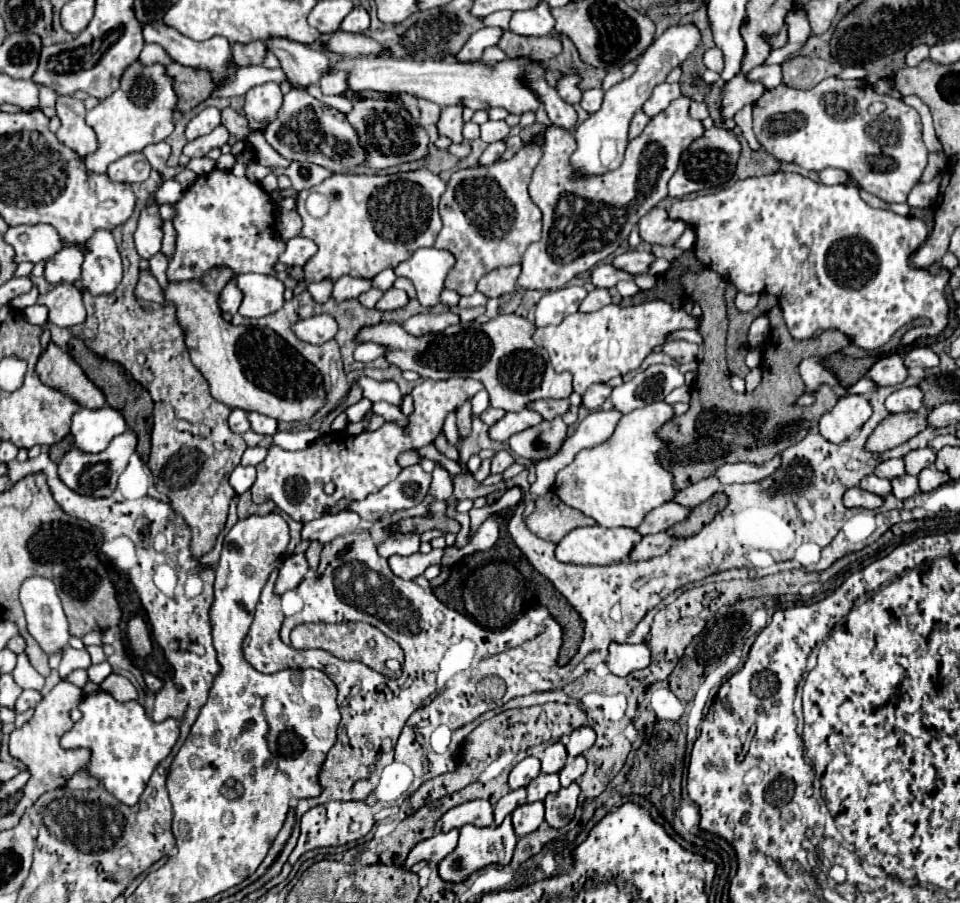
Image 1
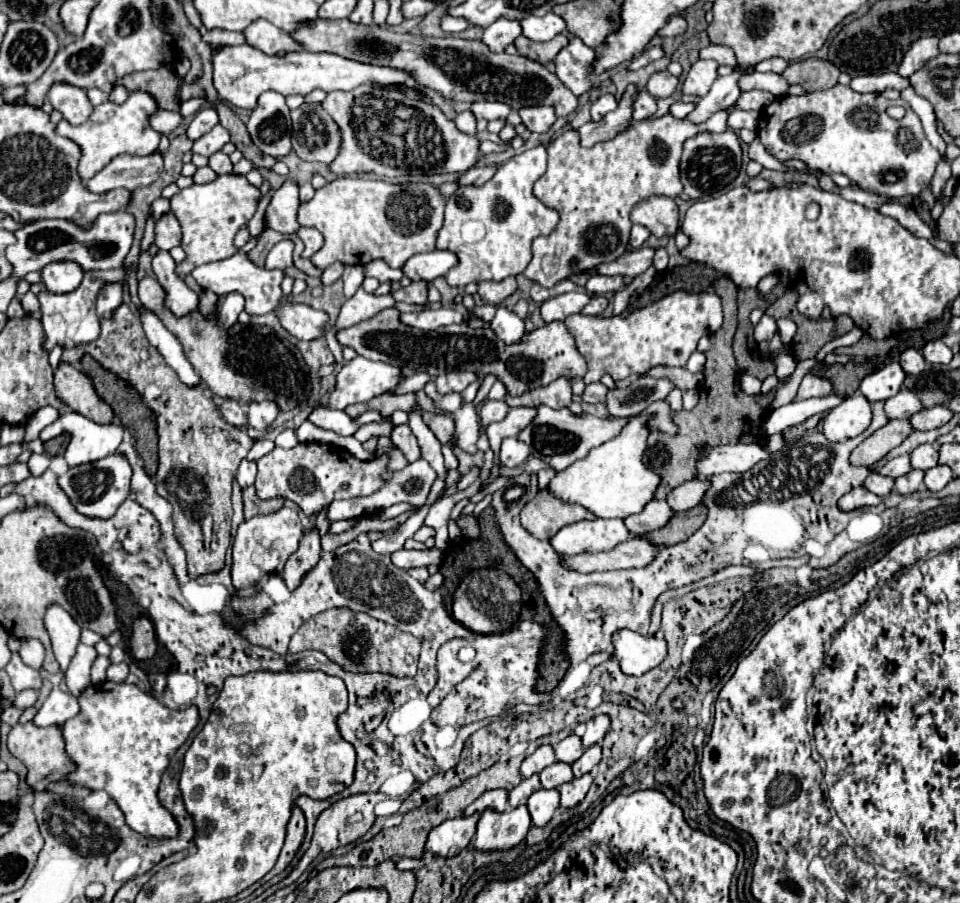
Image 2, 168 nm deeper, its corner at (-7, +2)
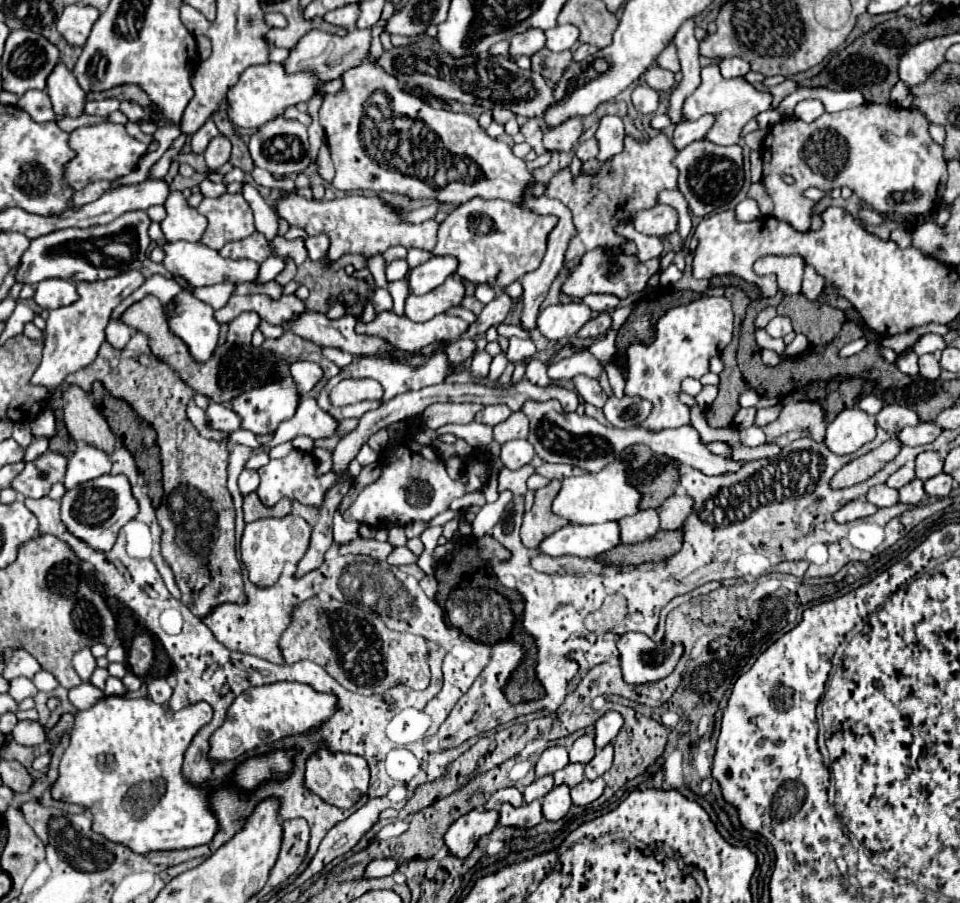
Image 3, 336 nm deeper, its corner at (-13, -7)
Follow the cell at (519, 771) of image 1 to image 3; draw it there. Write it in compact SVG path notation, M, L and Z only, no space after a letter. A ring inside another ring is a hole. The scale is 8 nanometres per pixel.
M548 747L540 755L534 771L536 771L536 777L540 779L544 775L552 775L554 771L558 771L558 769L562 769L566 765L568 765L568 751L564 747Z

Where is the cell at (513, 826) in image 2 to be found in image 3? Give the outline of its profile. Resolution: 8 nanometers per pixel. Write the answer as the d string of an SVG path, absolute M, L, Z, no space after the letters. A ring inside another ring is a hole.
M540 801L524 803L520 807L512 807L508 803L502 805L500 809L500 825L502 827L522 827L522 829L532 829L542 821L542 809Z

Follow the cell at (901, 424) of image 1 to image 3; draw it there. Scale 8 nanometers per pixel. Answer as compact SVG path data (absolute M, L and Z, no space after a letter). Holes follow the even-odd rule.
M890 437L886 443L882 443L880 447L876 447L874 451L854 459L852 463L844 465L832 479L830 487L834 489L842 489L842 487L852 487L856 483L866 481L868 477L872 477L874 473L878 473L888 461L892 461L898 451L902 449L902 443L898 437Z

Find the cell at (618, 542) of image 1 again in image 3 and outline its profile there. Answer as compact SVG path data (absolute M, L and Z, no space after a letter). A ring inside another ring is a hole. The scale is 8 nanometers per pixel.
M616 521L602 525L566 525L540 543L540 551L550 557L598 557L620 545Z

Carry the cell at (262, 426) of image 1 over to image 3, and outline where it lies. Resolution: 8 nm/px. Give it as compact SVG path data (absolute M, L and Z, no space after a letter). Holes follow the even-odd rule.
M280 361L278 367L276 367L276 373L274 373L274 379L272 383L260 387L260 389L252 389L252 391L244 391L242 395L238 395L234 401L232 401L232 409L240 415L242 419L242 427L256 433L256 435L264 435L264 433L274 433L276 427L290 419L294 415L298 407L298 391L296 391L296 385L290 377L290 371L288 371L288 363L286 361Z

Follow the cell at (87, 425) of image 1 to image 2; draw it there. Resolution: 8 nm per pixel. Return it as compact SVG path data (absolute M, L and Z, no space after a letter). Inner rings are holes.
M66 408L66 410L62 410L62 414L60 414L60 418L56 422L52 422L50 426L46 426L40 432L40 440L46 442L46 440L50 440L50 438L54 438L54 436L58 436L62 432L70 432L70 442L68 442L68 448L64 452L64 458L66 458L68 466L74 468L74 466L88 464L88 462L94 462L94 460L100 460L100 458L106 458L106 456L114 454L116 448L122 442L124 426L120 426L120 422L100 426L100 424L96 424L96 422L92 422L92 420L88 420L88 418L84 418L84 416L80 416L80 414Z

